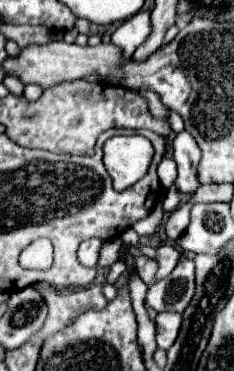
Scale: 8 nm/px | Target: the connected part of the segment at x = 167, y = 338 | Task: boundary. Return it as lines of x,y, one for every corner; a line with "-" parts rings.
165,311
157,315
155,323
157,323
157,347
167,351
177,339
177,333
181,327
181,315

